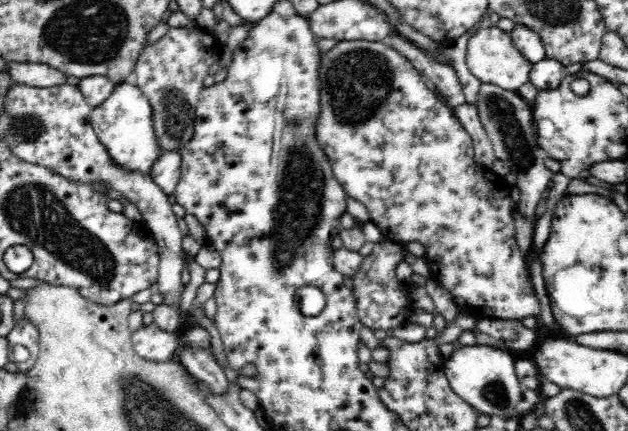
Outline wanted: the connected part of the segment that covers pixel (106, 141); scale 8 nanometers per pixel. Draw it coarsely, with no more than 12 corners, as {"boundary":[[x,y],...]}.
{"boundary":[[132,80],[90,116],[115,165],[151,176],[163,151]]}

